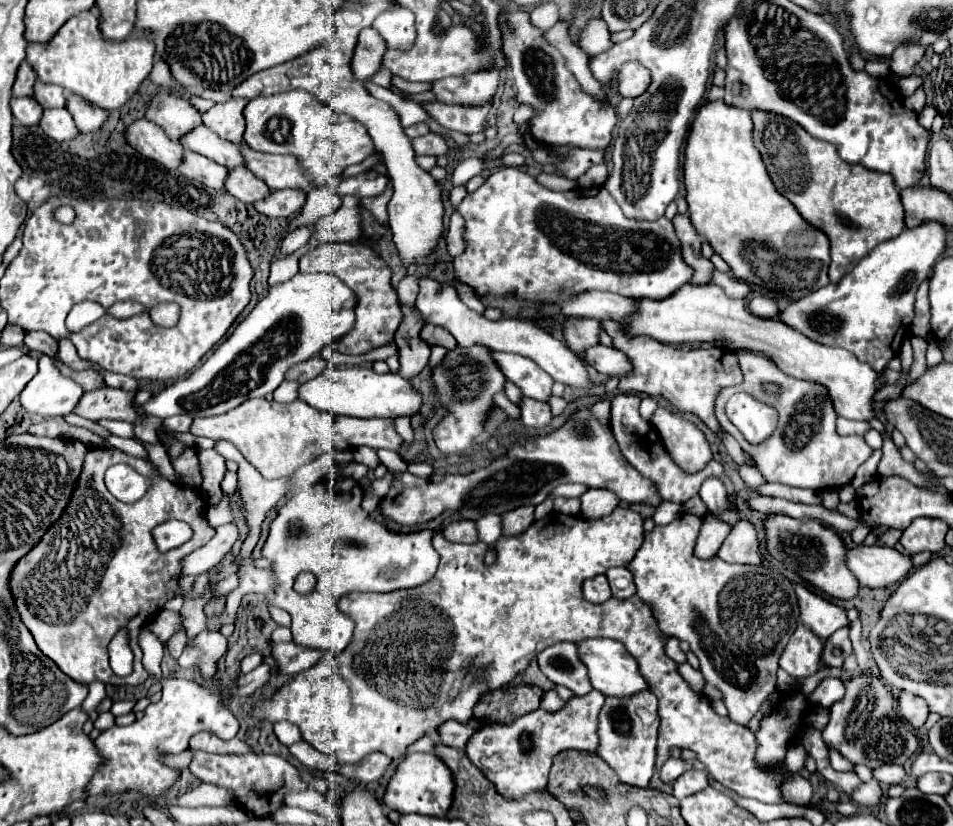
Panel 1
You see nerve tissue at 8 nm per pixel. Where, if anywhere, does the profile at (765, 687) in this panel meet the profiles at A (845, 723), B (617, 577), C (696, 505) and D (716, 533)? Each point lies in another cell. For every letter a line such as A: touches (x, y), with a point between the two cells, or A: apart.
A: apart
B: touches (632, 578)
C: touches (692, 514)
D: touches (694, 545)

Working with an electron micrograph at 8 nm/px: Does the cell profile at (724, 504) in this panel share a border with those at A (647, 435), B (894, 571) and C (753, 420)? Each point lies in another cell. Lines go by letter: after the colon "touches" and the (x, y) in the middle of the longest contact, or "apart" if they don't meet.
A: touches (723, 484)
B: apart
C: apart

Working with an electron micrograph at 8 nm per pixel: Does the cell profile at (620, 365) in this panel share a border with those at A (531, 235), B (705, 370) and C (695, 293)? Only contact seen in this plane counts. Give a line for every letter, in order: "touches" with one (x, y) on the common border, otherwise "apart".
A: apart
B: touches (626, 358)
C: apart

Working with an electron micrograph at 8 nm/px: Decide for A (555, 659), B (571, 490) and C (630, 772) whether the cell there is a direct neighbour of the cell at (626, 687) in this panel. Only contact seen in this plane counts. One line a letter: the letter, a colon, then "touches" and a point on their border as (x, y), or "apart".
A: touches (583, 665)
B: apart
C: touches (627, 696)

